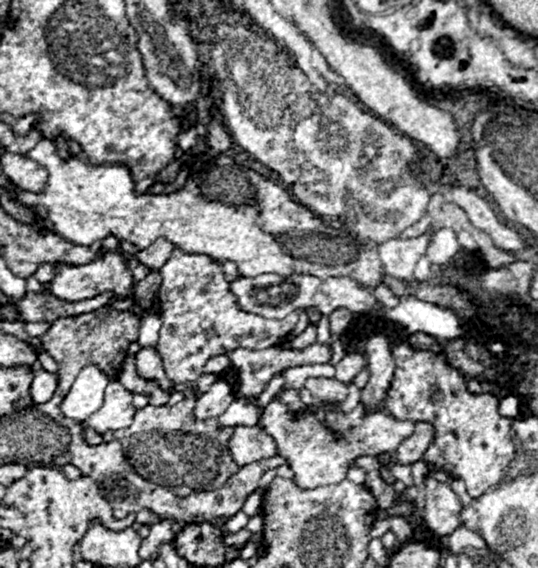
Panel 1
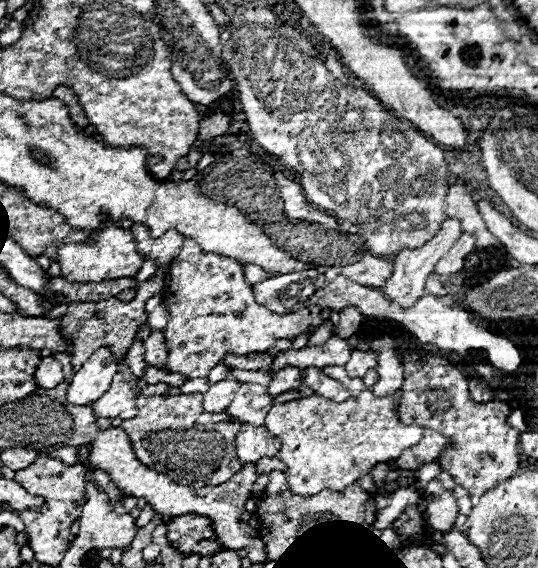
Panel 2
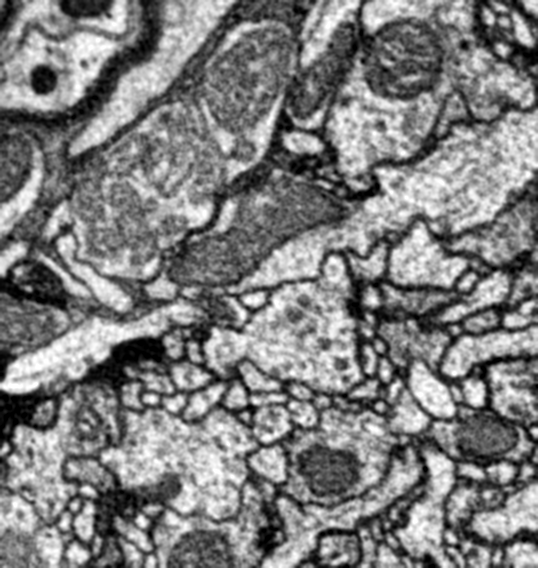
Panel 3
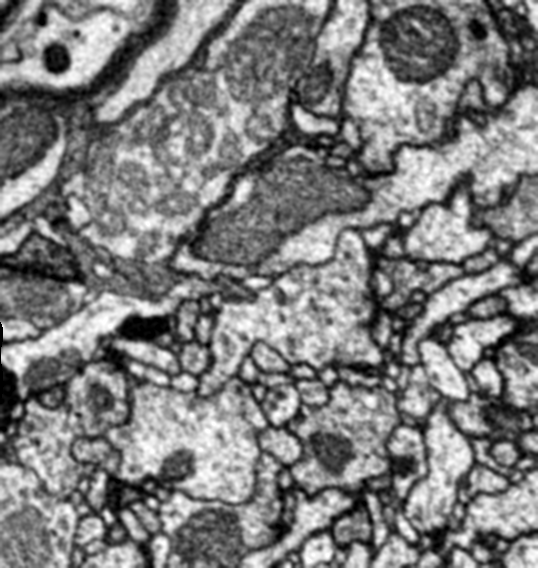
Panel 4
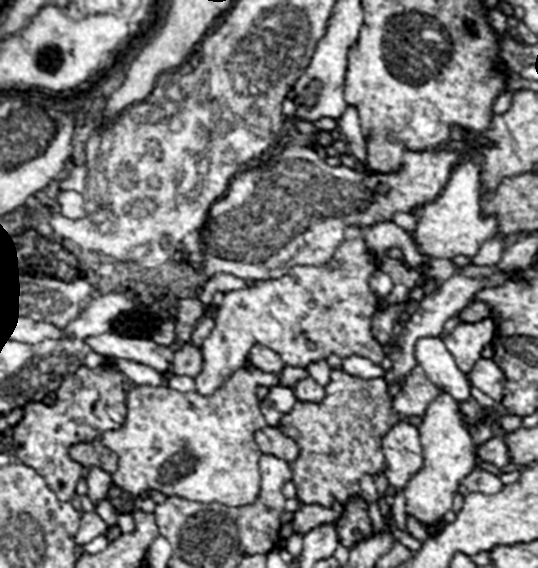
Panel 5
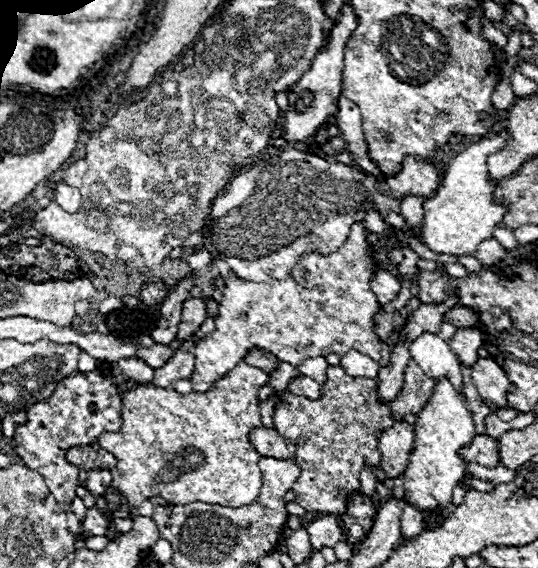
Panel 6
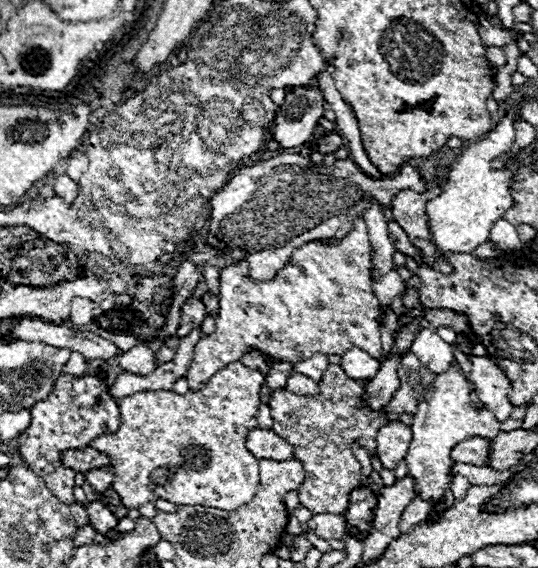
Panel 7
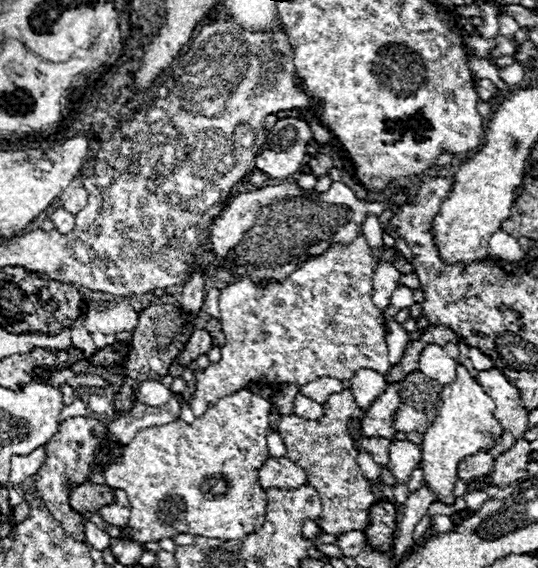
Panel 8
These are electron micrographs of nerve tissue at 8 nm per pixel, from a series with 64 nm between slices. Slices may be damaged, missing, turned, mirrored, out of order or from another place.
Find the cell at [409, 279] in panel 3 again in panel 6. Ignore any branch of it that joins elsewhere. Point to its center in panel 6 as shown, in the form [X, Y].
[462, 214]

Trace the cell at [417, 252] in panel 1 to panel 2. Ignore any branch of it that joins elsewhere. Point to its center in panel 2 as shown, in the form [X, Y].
[411, 266]

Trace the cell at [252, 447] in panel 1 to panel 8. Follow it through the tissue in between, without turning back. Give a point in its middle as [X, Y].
[278, 473]

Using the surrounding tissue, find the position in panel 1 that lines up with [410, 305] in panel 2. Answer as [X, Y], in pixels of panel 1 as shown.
[401, 301]

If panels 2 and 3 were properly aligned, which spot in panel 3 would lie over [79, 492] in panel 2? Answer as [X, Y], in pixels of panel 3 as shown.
[447, 509]

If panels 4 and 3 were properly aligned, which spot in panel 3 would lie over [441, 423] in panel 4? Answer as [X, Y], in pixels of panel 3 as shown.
[429, 440]

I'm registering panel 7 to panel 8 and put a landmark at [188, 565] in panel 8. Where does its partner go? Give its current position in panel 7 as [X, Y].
[169, 533]

